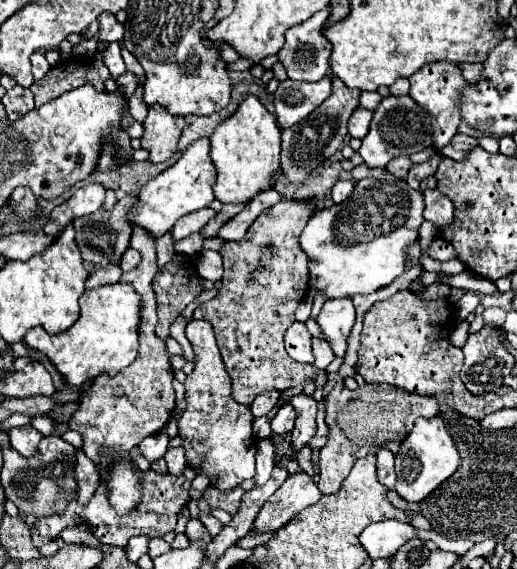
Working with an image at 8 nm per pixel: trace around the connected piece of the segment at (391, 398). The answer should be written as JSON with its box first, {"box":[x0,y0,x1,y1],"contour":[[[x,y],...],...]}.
{"box":[320,384,440,494],"contour":[[[336,384],[330,390],[330,412],[326,414],[330,440],[324,446],[324,456],[320,456],[320,492],[336,494],[358,458],[378,454],[380,448],[398,454],[398,448],[402,440],[406,440],[406,432],[410,432],[416,418],[432,418],[438,412],[440,406],[432,396],[408,394],[388,384],[364,384],[356,390]]]}

